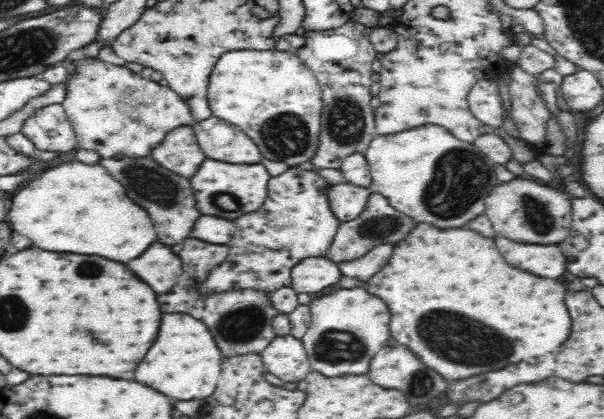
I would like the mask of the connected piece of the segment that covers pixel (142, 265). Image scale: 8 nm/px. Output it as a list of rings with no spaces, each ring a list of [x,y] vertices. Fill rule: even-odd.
[[[154,243],[152,247],[148,247],[148,251],[144,251],[144,255],[132,259],[128,267],[136,277],[150,285],[156,295],[162,295],[174,287],[183,265],[168,247]]]

